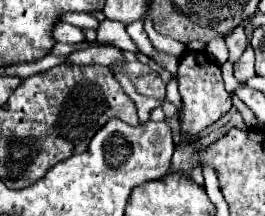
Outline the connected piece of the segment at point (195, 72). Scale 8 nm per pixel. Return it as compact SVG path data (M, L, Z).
M188 51L182 55L180 69L178 69L178 89L184 101L184 115L180 117L180 121L182 121L182 129L188 135L194 135L202 131L204 127L216 123L232 107L232 99L226 93L224 83L222 83L220 67L214 65L204 53L200 53L200 61L198 61L198 53L194 51Z

